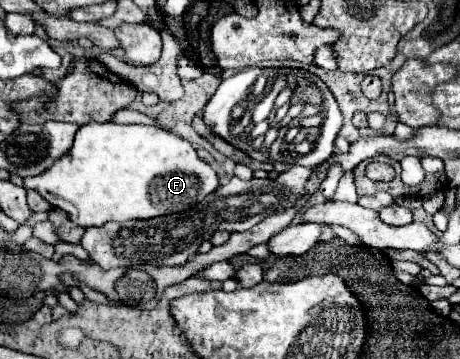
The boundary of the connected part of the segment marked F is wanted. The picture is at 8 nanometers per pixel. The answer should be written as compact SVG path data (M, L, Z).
M88 122L78 128L74 144L66 156L58 158L46 172L24 178L24 188L36 190L54 208L64 210L76 226L90 228L104 226L106 222L126 222L134 218L142 220L184 212L218 188L218 176L196 156L190 142L164 128L144 124L126 126L116 122Z

